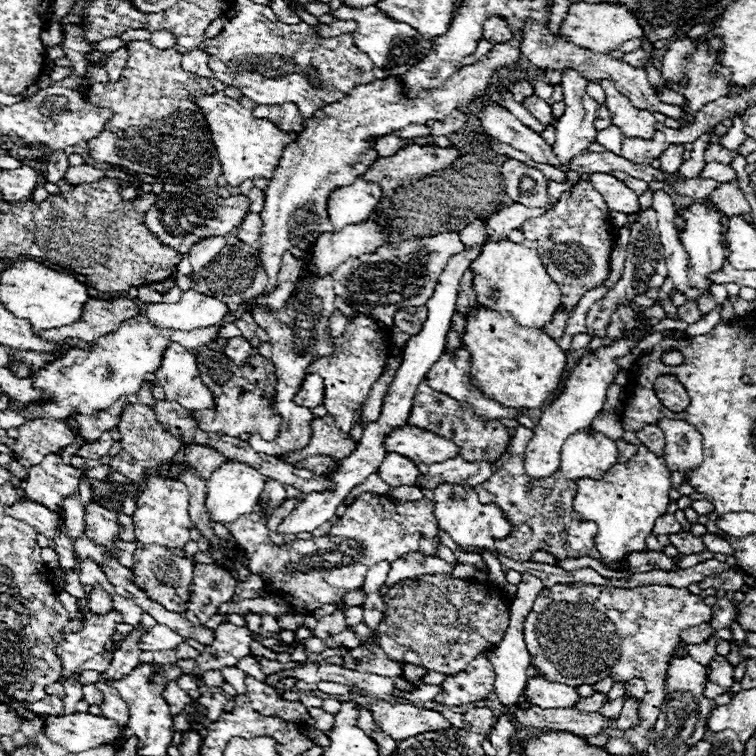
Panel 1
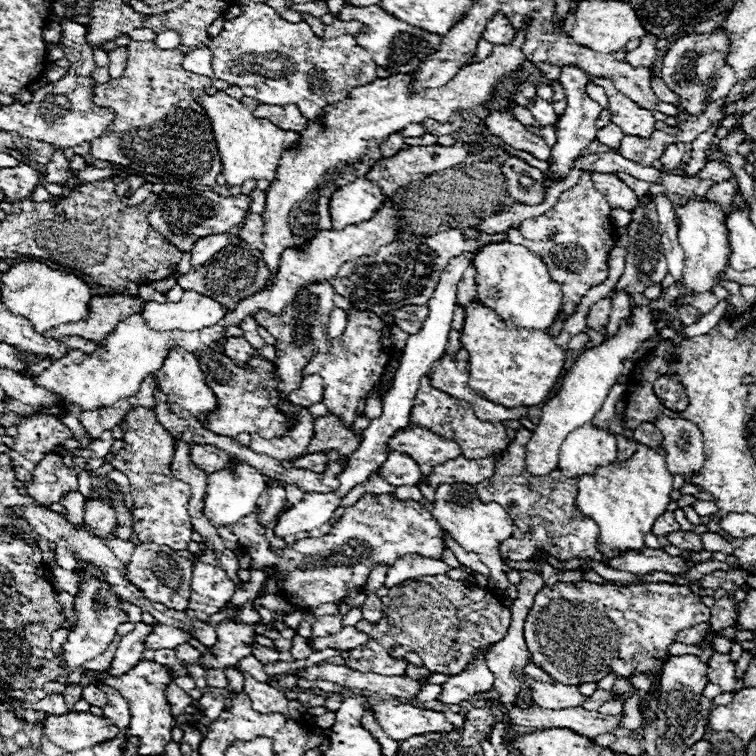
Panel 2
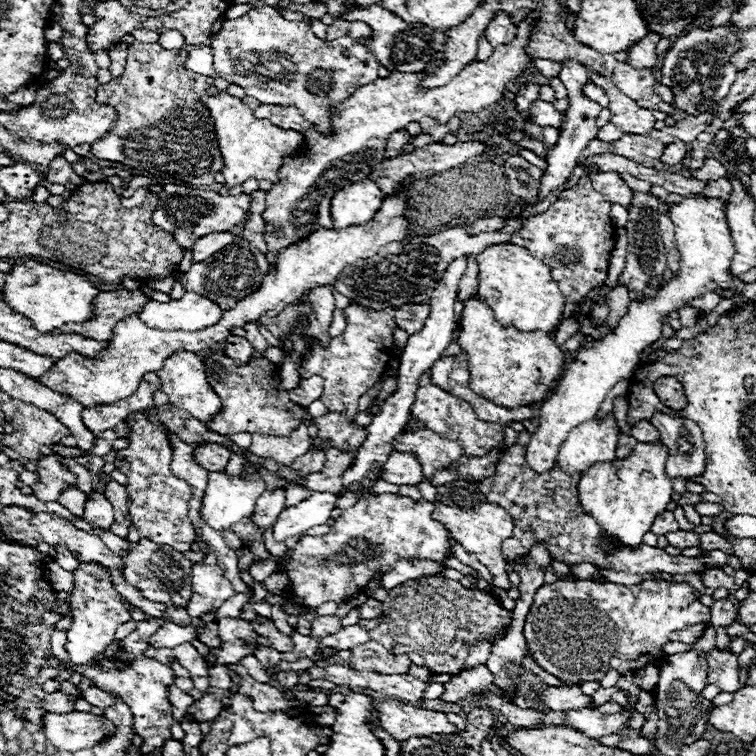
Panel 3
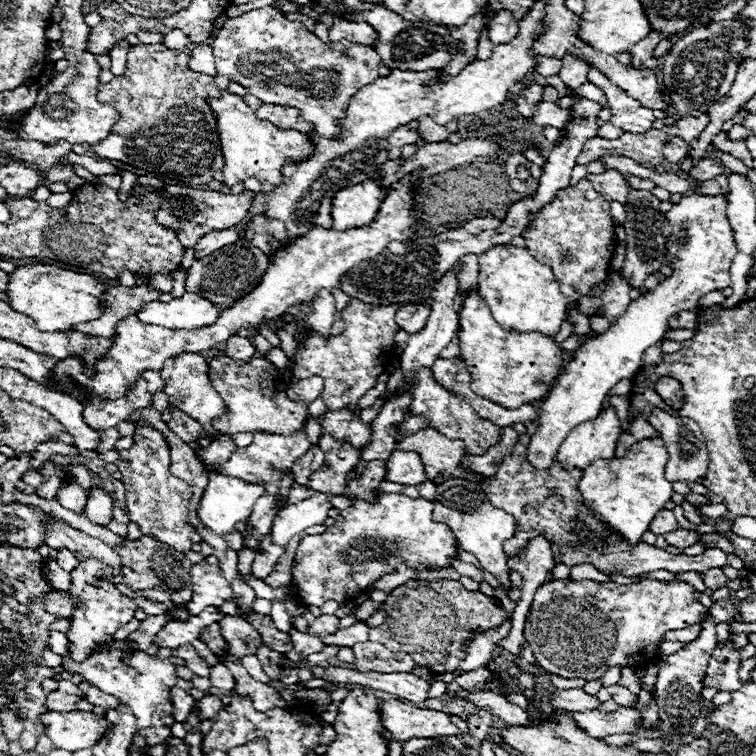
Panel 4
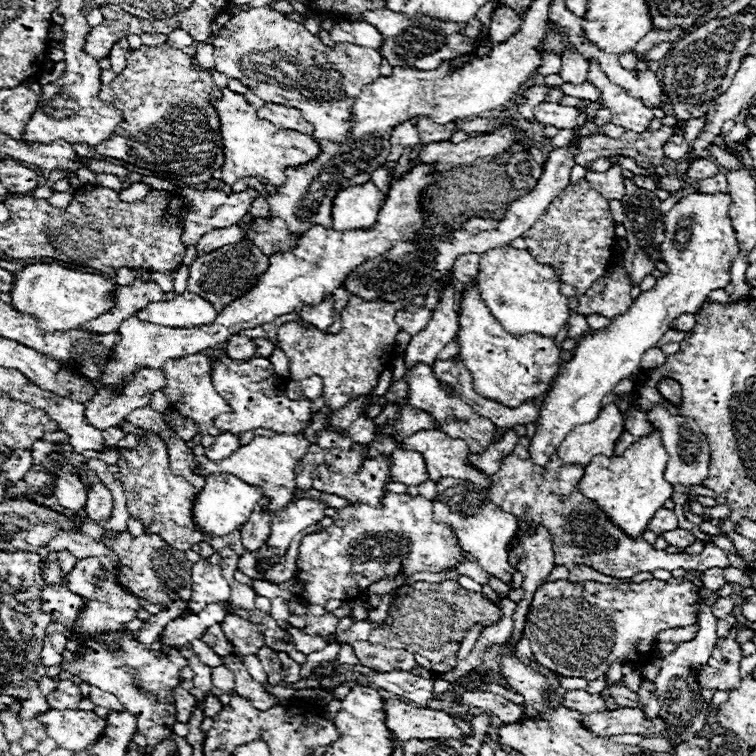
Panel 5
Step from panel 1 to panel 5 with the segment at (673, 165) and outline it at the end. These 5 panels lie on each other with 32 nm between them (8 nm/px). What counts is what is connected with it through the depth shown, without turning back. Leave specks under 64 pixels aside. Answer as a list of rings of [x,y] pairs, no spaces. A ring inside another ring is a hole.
[[[682,134],[672,136],[672,140],[668,140],[664,144],[664,156],[670,160],[676,160],[676,162],[684,160],[688,156],[688,152],[690,152],[690,144],[688,144],[688,140],[684,140]]]

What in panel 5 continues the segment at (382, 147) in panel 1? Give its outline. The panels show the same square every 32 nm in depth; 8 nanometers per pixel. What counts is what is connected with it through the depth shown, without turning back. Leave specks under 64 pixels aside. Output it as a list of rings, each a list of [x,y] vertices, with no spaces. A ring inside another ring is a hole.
[[[412,122],[400,124],[400,128],[396,128],[396,132],[392,132],[392,140],[390,140],[392,150],[388,154],[388,160],[398,160],[406,146],[416,146],[418,142],[420,142],[420,138],[418,138],[418,132],[412,126]]]

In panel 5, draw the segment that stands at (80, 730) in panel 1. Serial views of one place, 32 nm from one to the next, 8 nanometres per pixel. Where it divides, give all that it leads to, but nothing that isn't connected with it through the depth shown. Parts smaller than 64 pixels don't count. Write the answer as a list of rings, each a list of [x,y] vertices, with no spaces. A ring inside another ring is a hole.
[[[48,710],[36,716],[44,726],[50,726],[46,734],[66,750],[84,750],[94,744],[106,730],[106,718],[100,718],[88,710]]]

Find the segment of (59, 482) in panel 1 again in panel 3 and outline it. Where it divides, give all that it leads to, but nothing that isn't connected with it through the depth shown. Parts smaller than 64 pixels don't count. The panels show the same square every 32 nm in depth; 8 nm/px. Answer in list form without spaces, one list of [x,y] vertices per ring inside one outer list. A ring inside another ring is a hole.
[[[46,456],[36,468],[38,482],[32,484],[32,494],[42,502],[58,500],[60,492],[76,486],[76,474],[70,472],[56,456]]]

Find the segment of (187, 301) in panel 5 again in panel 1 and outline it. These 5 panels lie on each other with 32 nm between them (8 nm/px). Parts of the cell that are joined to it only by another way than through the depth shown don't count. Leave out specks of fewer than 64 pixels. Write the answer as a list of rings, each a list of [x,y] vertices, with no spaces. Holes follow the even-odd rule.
[[[186,290],[182,300],[176,304],[148,304],[146,318],[160,328],[196,330],[220,324],[228,312],[230,310],[224,302],[194,290]]]

